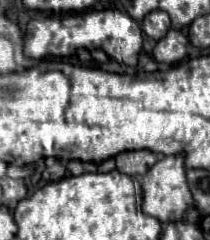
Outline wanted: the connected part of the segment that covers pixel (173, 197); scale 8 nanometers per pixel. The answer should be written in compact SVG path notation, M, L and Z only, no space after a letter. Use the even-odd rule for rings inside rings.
M171 155L157 161L141 179L143 211L161 223L179 221L193 205L185 177L185 155Z

